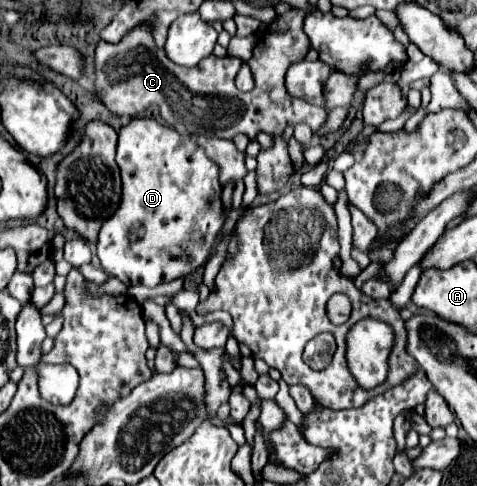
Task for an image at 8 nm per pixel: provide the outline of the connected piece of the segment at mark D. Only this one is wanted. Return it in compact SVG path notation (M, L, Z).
M134 118L118 130L116 162L122 170L122 202L118 212L100 228L96 254L102 268L126 286L136 286L138 282L158 286L160 282L188 276L206 264L226 218L220 200L222 186L218 182L218 166L208 160L204 148L200 148L192 136L180 134L156 120Z

